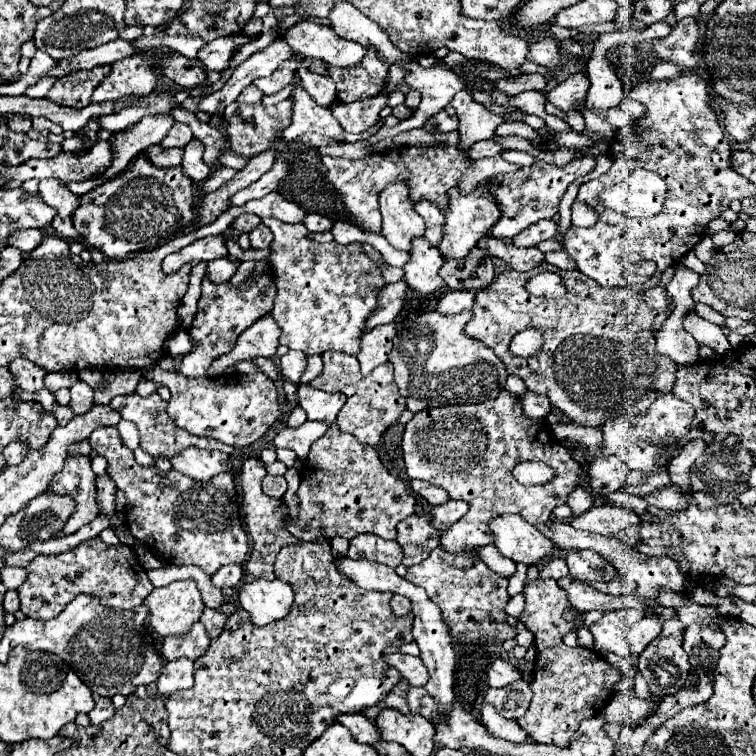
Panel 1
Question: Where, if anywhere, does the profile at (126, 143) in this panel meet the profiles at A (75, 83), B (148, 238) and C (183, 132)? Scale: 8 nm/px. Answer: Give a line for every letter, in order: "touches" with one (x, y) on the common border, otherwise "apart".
A: apart
B: touches (120, 173)
C: touches (167, 132)

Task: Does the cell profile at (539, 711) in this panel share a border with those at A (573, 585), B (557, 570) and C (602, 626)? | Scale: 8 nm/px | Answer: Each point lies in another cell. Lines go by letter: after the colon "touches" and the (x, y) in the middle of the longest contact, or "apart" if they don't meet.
A: touches (564, 594)
B: touches (548, 578)
C: touches (597, 652)

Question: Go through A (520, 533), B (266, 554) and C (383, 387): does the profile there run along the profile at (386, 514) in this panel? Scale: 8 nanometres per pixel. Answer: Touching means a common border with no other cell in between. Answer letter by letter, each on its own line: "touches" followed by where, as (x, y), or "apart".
A: apart
B: touches (285, 527)
C: touches (339, 412)

